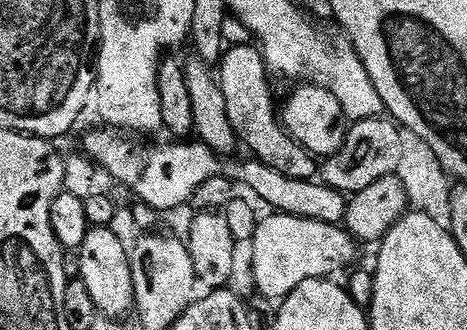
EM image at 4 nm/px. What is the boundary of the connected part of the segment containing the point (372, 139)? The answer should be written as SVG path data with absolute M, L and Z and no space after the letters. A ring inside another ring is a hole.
M383 117L358 120L349 130L343 148L328 156L321 165L319 175L327 187L346 195L354 195L373 185L381 178L395 175L402 160L401 129Z

